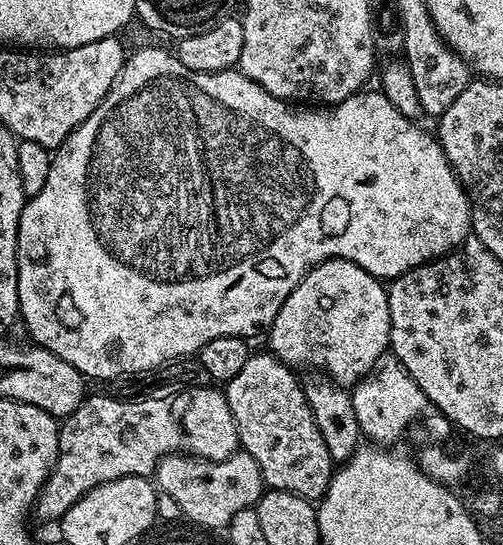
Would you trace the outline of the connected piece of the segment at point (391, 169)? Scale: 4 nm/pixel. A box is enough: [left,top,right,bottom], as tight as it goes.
[18,48,472,380]

